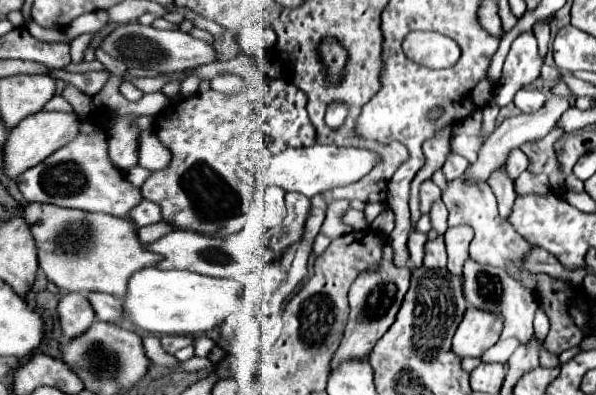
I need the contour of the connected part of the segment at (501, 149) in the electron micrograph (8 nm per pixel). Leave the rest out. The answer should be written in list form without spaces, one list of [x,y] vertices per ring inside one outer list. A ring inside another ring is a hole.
[[[548,93],[546,103],[544,103],[544,107],[542,107],[540,111],[536,111],[536,113],[532,113],[532,115],[522,115],[522,113],[520,113],[520,115],[516,115],[516,117],[504,119],[504,121],[494,129],[492,137],[488,137],[486,143],[482,145],[482,149],[480,149],[480,153],[478,153],[478,161],[470,165],[468,173],[470,173],[474,179],[488,179],[488,177],[492,175],[492,171],[494,171],[496,167],[500,167],[500,161],[504,161],[504,157],[506,157],[512,149],[516,149],[516,147],[520,147],[520,145],[524,145],[524,143],[540,141],[544,135],[548,135],[548,133],[552,131],[554,123],[560,119],[560,115],[562,115],[566,109],[568,109],[568,99],[564,99],[564,97],[554,97],[554,95]]]

